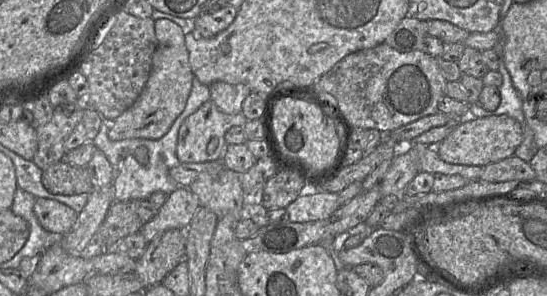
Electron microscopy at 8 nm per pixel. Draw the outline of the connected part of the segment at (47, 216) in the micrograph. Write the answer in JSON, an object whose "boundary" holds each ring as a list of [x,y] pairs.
{"boundary":[[[35,198],[33,210],[40,225],[54,238],[70,232],[78,217],[72,208],[54,199]]]}

